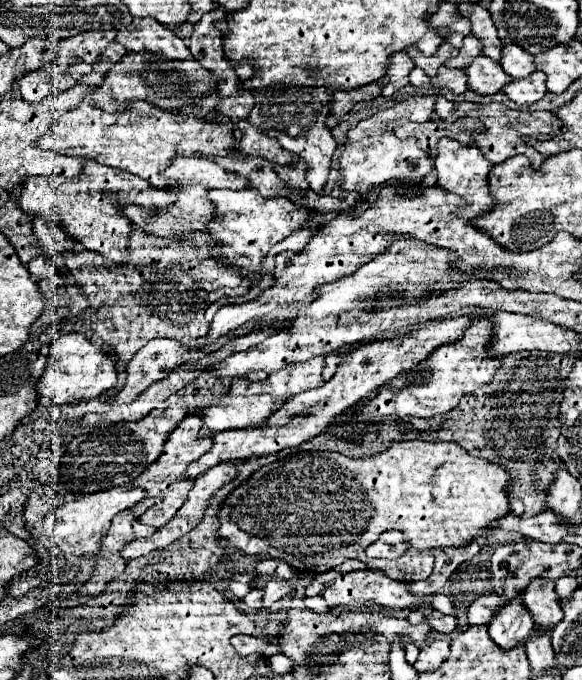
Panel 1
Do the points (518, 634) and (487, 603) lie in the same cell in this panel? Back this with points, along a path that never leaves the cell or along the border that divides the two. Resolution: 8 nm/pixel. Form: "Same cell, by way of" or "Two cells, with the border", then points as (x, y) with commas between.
Two cells, with the border (487, 625), (490, 623), (490, 620), (496, 615), (498, 608), (500, 606), (503, 606), (504, 600)

